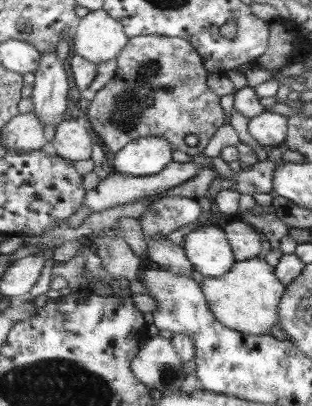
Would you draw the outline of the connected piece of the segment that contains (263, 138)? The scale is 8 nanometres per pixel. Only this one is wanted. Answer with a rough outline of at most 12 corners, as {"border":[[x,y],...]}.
{"border":[[263,110],[247,131],[263,148],[281,146],[286,117]]}

